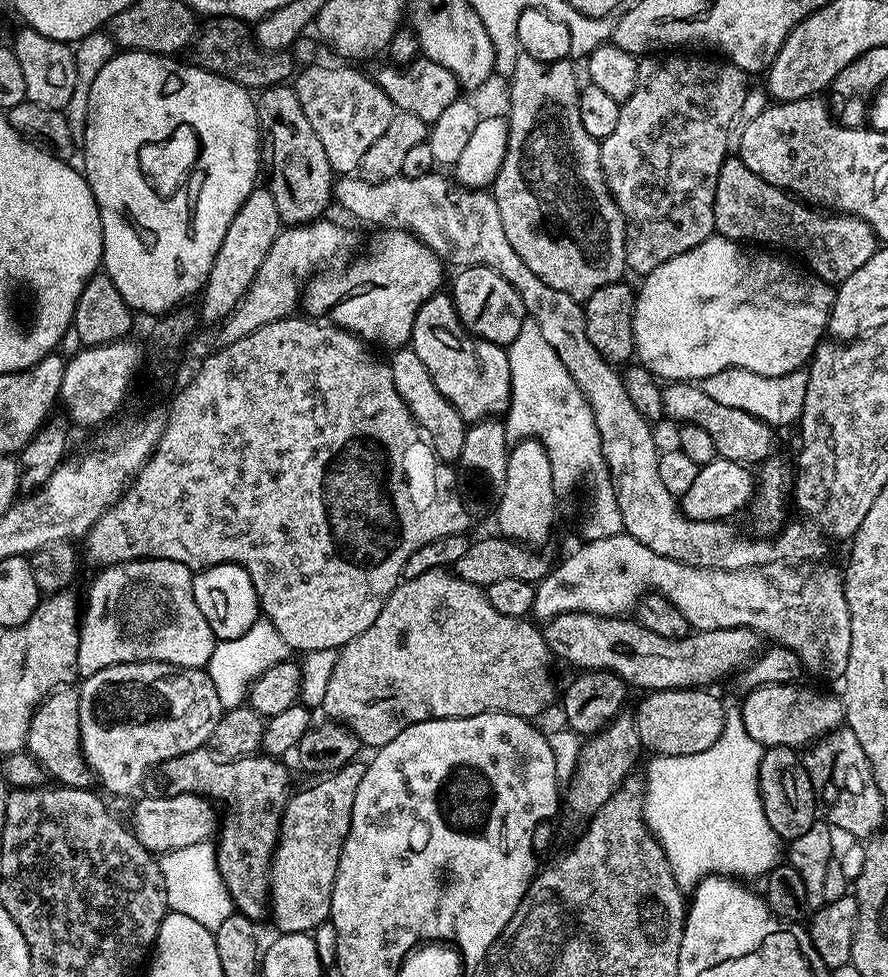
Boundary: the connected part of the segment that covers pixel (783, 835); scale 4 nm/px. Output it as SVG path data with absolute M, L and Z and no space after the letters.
M765 747L764 757L760 759L760 801L766 814L766 822L770 822L781 841L796 840L806 834L811 824L817 823L818 803L815 790L804 768L804 761L795 747Z

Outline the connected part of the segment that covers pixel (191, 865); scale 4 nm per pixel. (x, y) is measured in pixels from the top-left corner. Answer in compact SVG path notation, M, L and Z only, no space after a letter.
M203 840L194 842L194 846L182 846L182 850L166 852L159 857L162 882L166 890L169 909L178 914L186 914L186 918L194 918L194 922L198 922L198 926L206 926L213 930L222 926L222 922L226 922L226 918L230 918L234 911L232 899L222 882L222 874L218 870L216 850L217 845L212 840Z

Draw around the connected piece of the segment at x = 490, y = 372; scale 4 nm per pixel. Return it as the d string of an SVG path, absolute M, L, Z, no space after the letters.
M451 295L431 296L421 306L414 318L410 347L422 358L426 370L430 370L434 386L442 390L464 421L475 422L507 413L512 399L507 351L501 345L473 336L458 318Z

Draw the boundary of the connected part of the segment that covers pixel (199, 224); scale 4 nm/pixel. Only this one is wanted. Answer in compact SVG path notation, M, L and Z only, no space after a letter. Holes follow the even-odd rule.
M117 51L99 71L98 78L94 80L93 88L90 90L88 125L85 128L85 142L82 153L84 153L82 171L84 177L88 179L88 184L92 187L92 193L96 199L96 205L100 211L100 221L102 222L102 238L104 239L102 268L103 271L108 273L108 277L114 282L114 286L118 286L118 294L122 294L122 298L127 302L129 308L137 313L149 312L152 318L171 312L177 305L191 301L197 295L198 286L202 286L206 282L206 278L210 274L210 266L214 266L214 252L218 250L218 246L222 246L222 238L226 238L226 229L230 227L230 220L234 218L234 214L238 214L242 202L246 202L246 198L258 184L258 180L252 172L261 171L262 168L262 137L259 123L254 122L253 93L218 74L205 73L204 69L196 67L195 63L183 64L180 58L159 56L156 52ZM179 124L189 124L196 131L200 144L198 143L194 167L188 173L188 181L184 183L184 187L179 188L177 192L171 193L165 198L148 184L145 169L142 167L140 147L147 140L165 139L164 141L167 141L169 139L168 132L174 131Z

